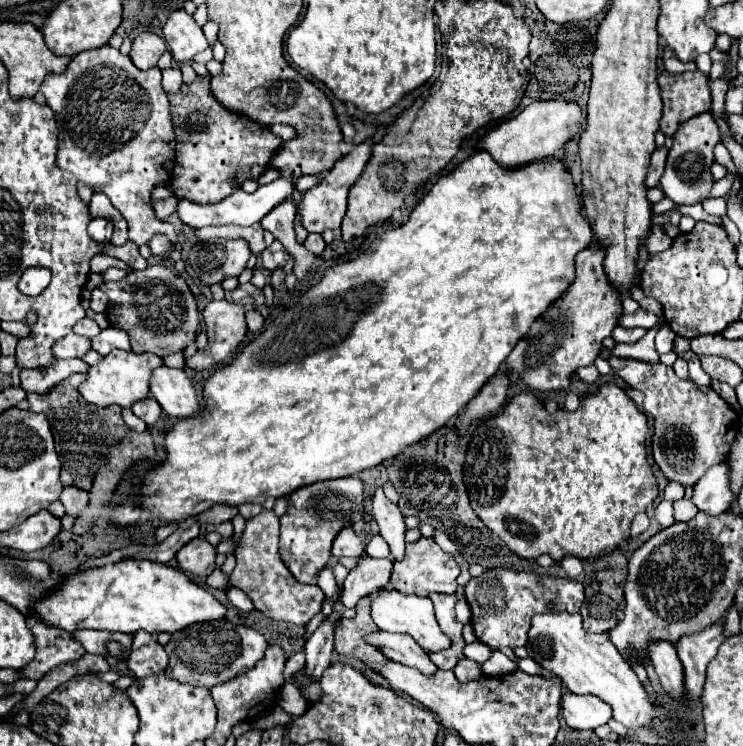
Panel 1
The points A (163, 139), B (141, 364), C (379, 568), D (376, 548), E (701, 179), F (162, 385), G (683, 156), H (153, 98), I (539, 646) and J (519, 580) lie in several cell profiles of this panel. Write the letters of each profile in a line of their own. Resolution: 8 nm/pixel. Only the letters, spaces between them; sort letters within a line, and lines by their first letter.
A H
B
C
D
E G
F
I
J

